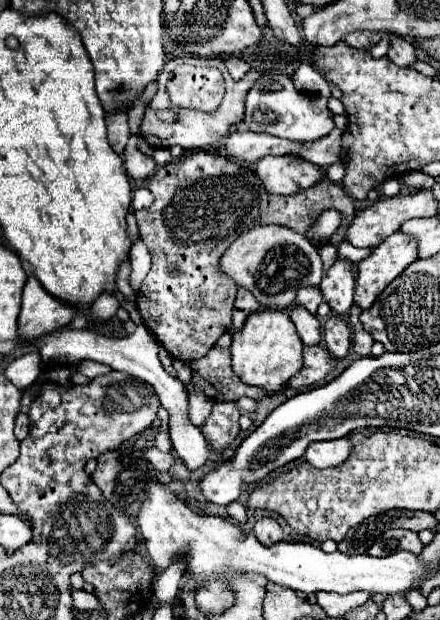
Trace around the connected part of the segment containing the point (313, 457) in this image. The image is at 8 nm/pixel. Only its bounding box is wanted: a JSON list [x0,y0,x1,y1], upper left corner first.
[304,438,352,468]

